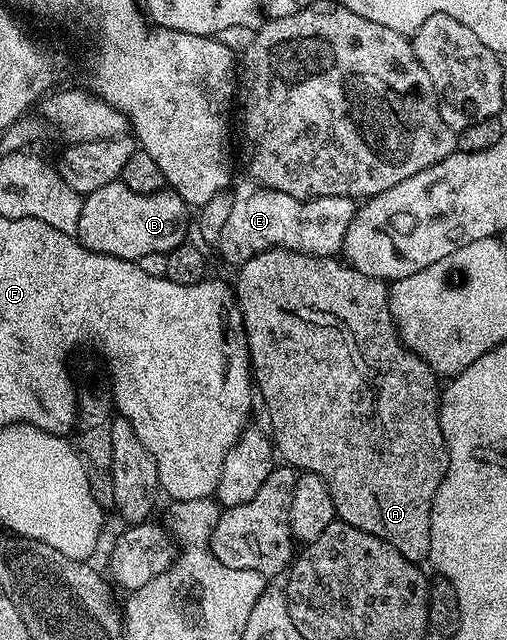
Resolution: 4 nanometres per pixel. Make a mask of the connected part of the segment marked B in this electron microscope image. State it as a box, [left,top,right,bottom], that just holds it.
[77,179,188,262]

